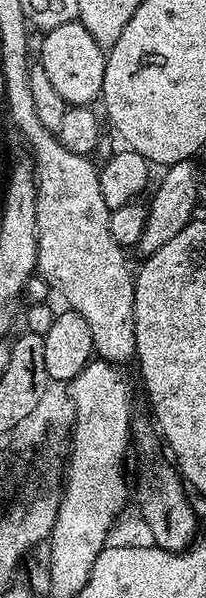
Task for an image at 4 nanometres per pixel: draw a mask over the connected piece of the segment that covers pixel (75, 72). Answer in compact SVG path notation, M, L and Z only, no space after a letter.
M78 19L65 22L65 26L46 29L43 41L39 44L38 63L43 65L49 82L53 82L57 94L69 106L91 106L102 97L105 82L107 52L96 42Z

